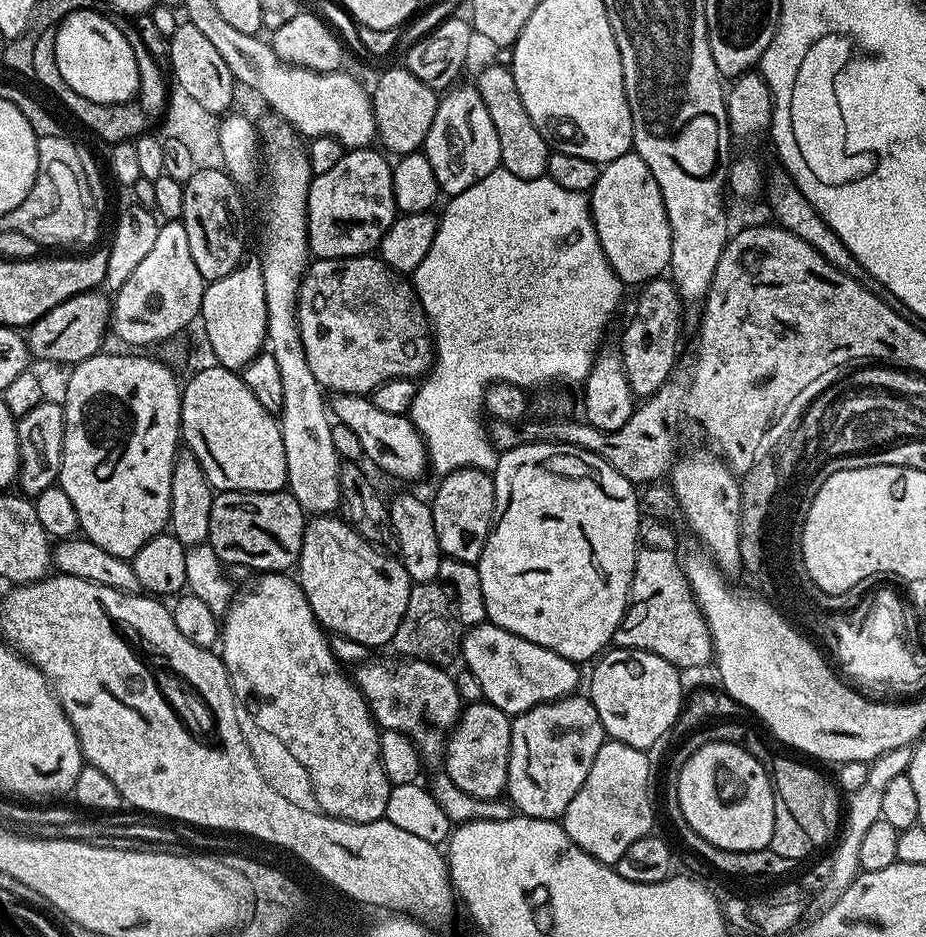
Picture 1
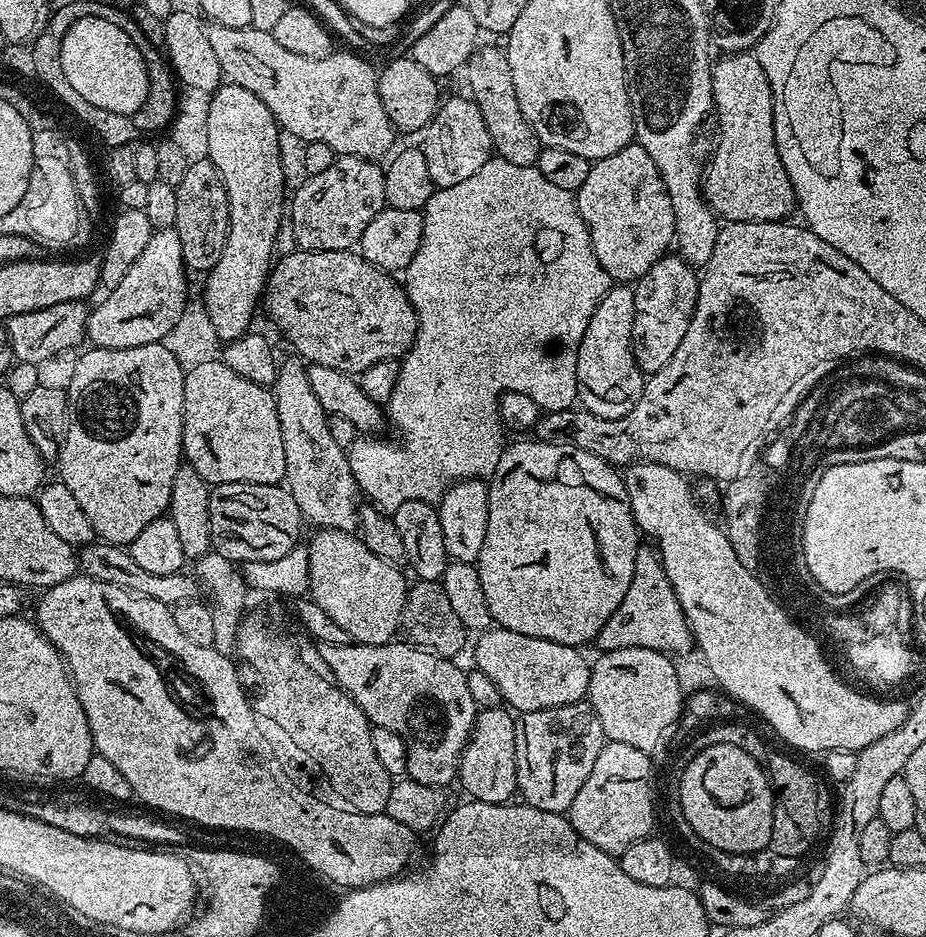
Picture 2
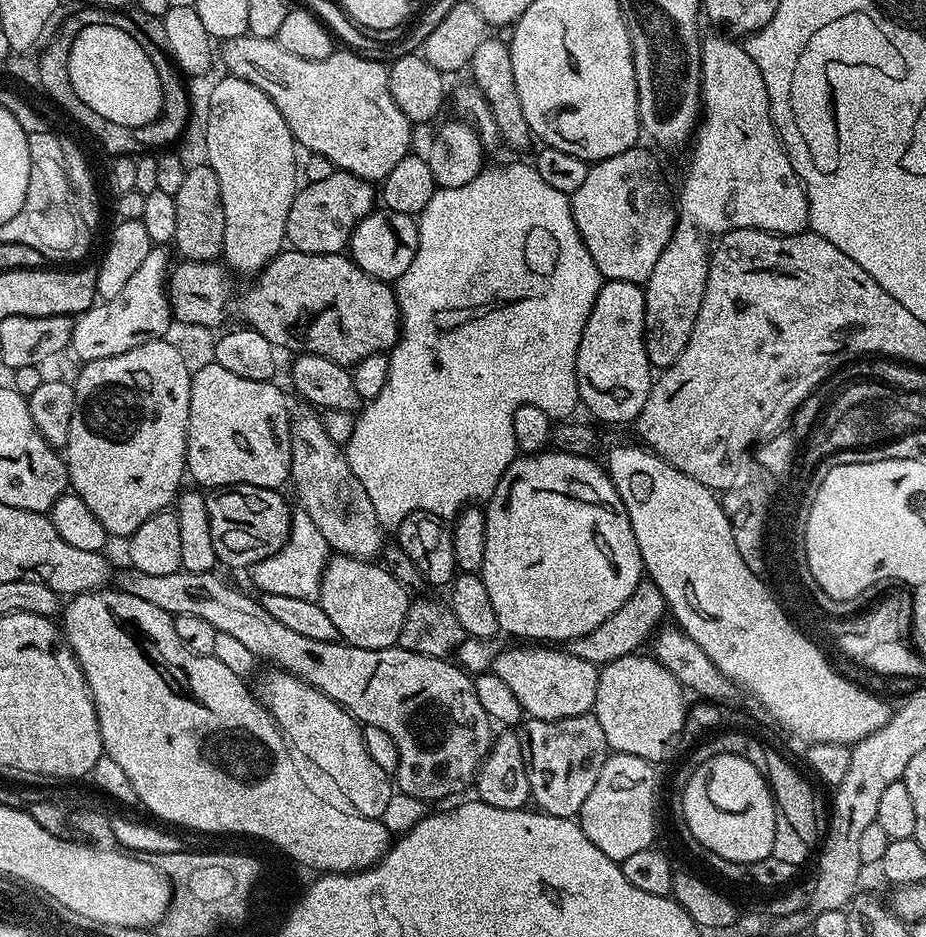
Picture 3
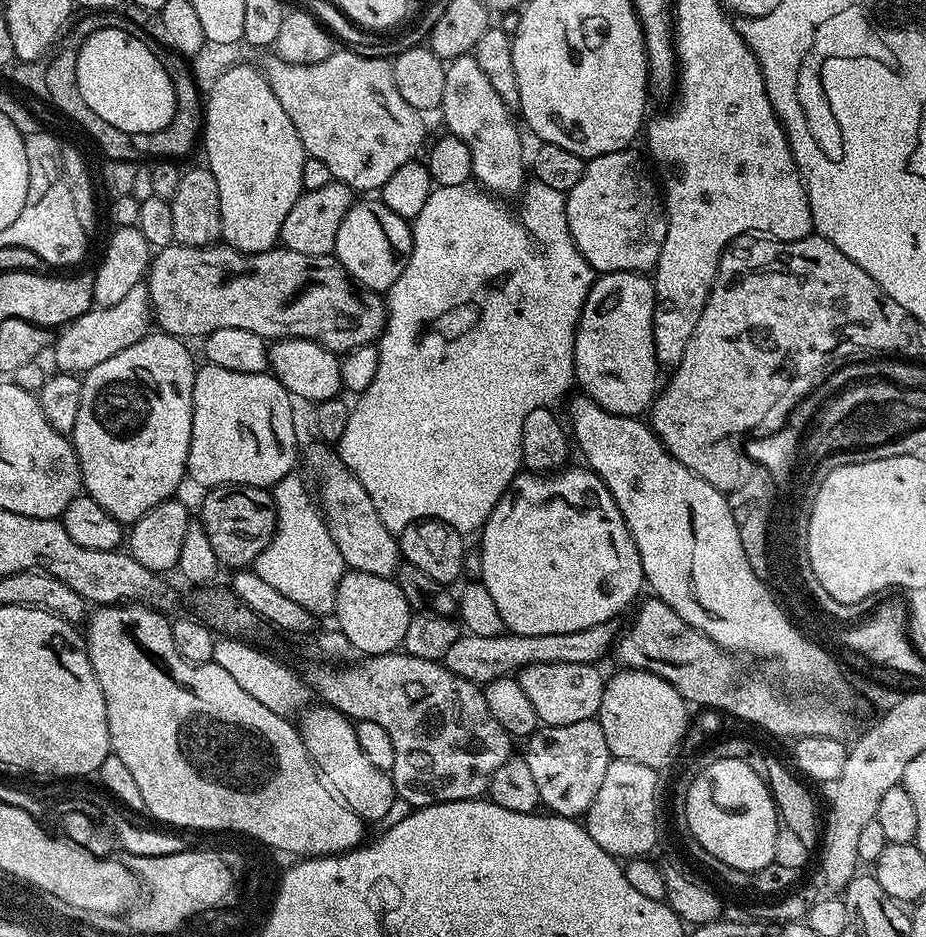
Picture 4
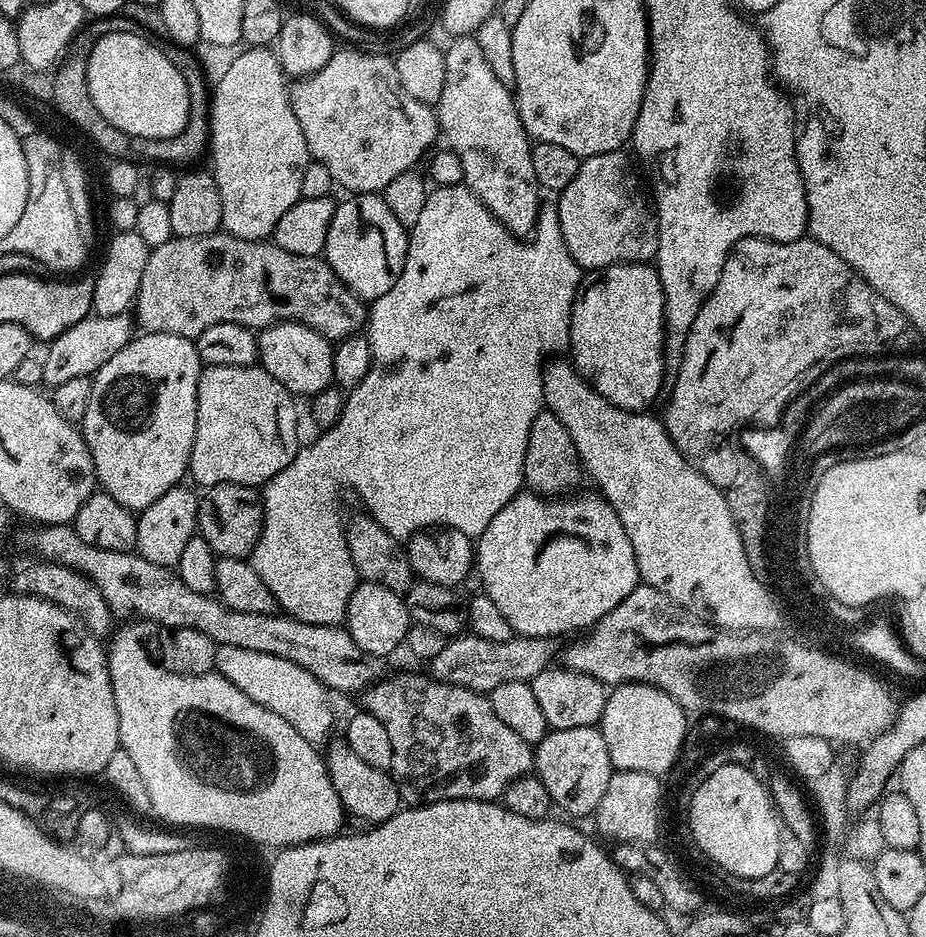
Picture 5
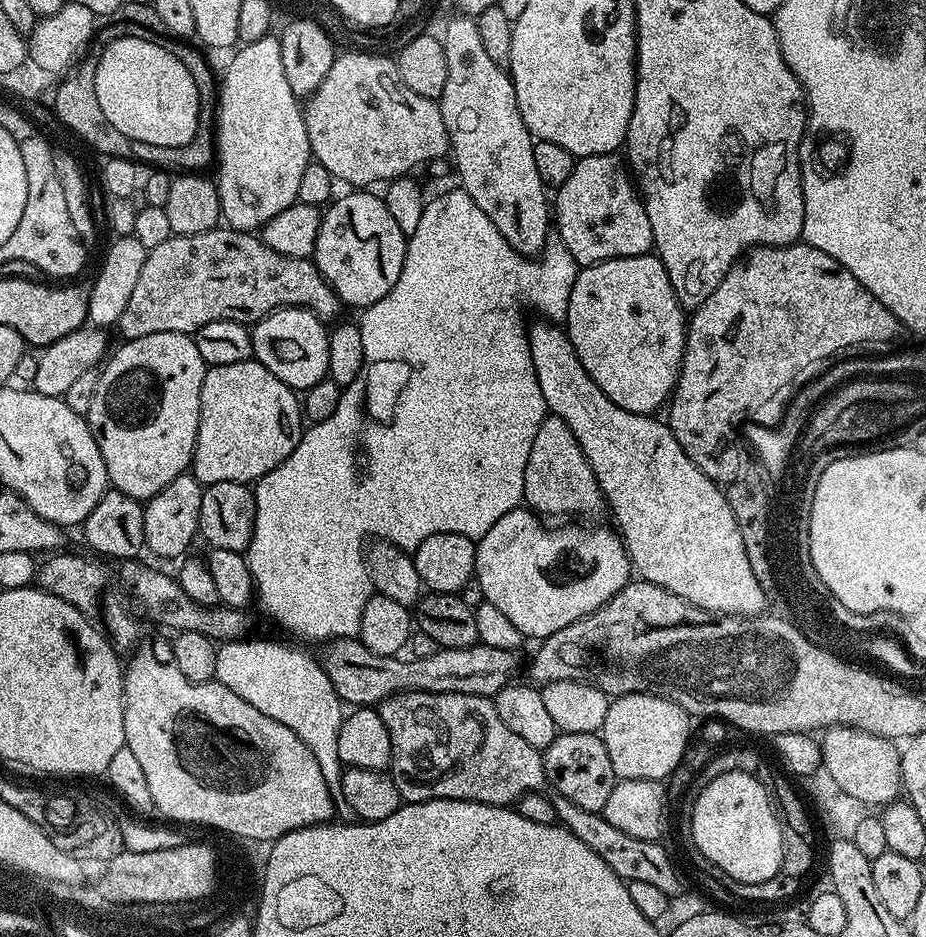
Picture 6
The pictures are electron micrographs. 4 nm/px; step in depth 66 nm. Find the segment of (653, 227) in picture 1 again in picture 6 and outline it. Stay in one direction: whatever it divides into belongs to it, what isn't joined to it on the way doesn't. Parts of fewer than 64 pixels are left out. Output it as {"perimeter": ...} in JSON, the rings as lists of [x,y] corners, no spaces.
{"perimeter":[[[619,155],[581,156],[576,161],[570,178],[566,178],[564,185],[554,196],[554,224],[560,227],[559,243],[570,250],[576,259],[577,265],[587,266],[606,262],[610,258],[630,258],[631,256],[646,256],[653,251],[652,231],[650,218],[644,209],[643,199]]]}

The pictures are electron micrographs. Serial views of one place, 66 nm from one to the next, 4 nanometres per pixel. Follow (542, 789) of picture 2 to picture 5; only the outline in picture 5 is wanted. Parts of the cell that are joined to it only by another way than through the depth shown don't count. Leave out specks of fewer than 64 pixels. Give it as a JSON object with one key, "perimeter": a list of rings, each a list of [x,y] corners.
{"perimeter":[[[574,726],[574,730],[551,729],[534,746],[534,775],[548,791],[553,805],[572,816],[591,817],[596,811],[614,769],[606,738],[596,726]]]}

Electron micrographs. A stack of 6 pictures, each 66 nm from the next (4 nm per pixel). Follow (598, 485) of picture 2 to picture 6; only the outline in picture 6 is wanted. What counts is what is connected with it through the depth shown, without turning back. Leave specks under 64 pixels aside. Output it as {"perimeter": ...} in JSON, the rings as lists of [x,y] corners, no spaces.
{"perimeter":[[[527,506],[502,514],[482,538],[482,550],[476,553],[476,575],[482,584],[482,594],[487,603],[498,606],[525,638],[543,641],[545,636],[554,634],[574,622],[598,610],[618,590],[622,590],[633,579],[634,569],[628,559],[628,549],[624,541],[611,527],[583,528],[583,523],[568,522],[565,528],[547,528],[541,517]]]}

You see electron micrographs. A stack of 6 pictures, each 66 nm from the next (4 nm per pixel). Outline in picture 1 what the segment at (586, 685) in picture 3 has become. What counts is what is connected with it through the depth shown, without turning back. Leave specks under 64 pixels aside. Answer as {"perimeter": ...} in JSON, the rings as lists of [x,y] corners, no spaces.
{"perimeter":[[[491,622],[475,624],[463,633],[460,656],[466,671],[478,678],[484,700],[508,717],[520,716],[534,706],[560,700],[579,689],[576,688],[580,684],[577,661],[562,658],[562,654],[554,654],[546,646],[526,642],[526,638],[518,638],[518,634],[510,634],[510,630],[502,630],[502,626]]]}

